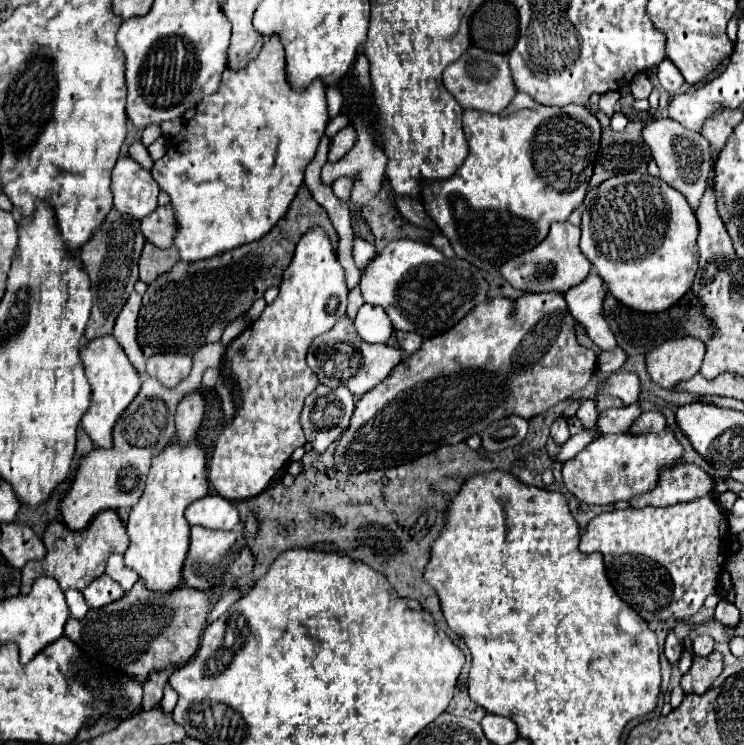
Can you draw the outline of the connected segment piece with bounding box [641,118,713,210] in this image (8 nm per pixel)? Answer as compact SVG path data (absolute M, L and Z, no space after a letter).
M655 118L653 122L647 122L641 128L641 136L643 136L645 144L649 146L653 160L659 166L659 178L663 182L667 182L669 186L673 186L675 190L679 190L687 198L689 206L693 210L697 210L699 200L707 186L707 178L713 170L711 148L707 144L707 138L703 138L695 130L683 128L679 122L675 122L671 118Z

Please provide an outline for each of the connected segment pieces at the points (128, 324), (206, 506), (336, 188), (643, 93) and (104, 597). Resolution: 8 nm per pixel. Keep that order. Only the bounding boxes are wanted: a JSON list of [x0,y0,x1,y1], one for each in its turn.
[[113,292,145,376],[185,494,241,530],[333,176,355,204],[631,74,653,100],[83,574,125,608]]

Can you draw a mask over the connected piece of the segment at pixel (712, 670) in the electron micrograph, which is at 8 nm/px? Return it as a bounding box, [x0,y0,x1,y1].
[681,652,723,694]

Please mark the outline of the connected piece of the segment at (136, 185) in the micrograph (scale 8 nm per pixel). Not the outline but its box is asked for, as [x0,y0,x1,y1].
[111,156,161,220]

